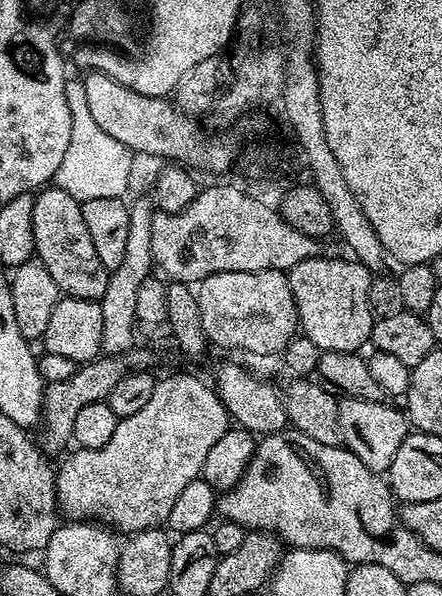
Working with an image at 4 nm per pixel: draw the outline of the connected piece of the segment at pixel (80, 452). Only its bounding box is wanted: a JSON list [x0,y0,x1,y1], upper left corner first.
[54,372,232,534]

